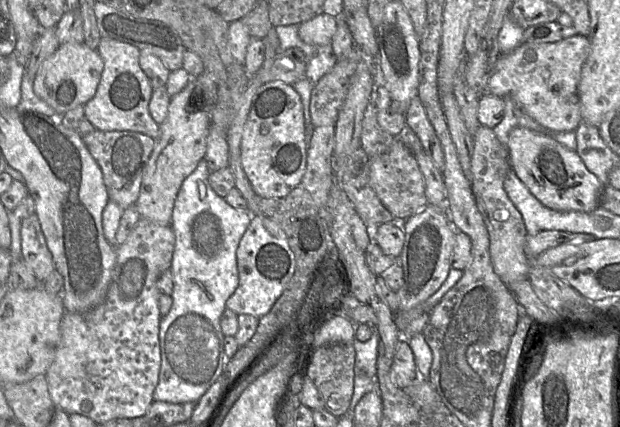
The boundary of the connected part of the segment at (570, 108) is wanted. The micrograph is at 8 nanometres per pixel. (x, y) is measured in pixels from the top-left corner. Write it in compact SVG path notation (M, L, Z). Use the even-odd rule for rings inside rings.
M580 34L555 43L523 42L511 52L498 57L495 69L488 78L487 93L513 98L525 113L549 130L559 132L575 131L582 122L578 85L583 65L589 53L589 37Z

